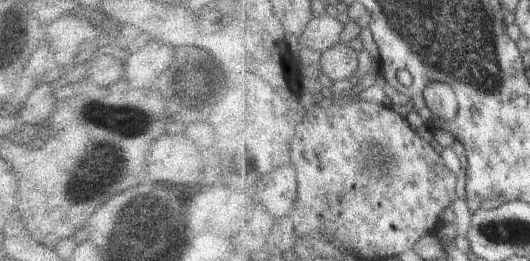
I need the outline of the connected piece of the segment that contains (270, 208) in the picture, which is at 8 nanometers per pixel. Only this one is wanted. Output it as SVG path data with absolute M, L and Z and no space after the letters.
M287 164L287 166L271 170L267 176L263 176L263 180L259 184L259 192L263 196L264 209L271 215L272 223L285 218L297 204L299 196L298 168L294 164Z

